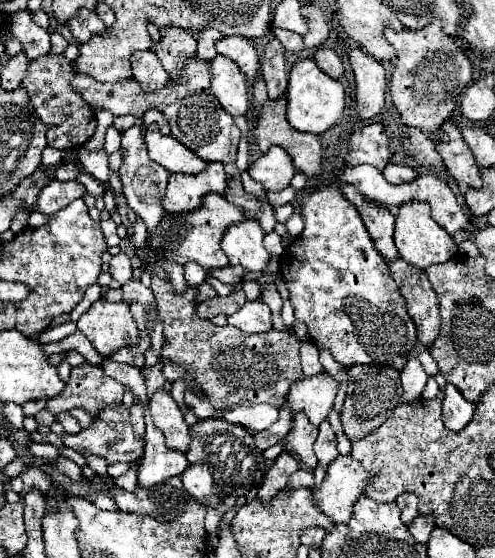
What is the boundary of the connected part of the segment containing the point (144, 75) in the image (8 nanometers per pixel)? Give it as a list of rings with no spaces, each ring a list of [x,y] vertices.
[[[151,49],[133,53],[131,67],[133,67],[135,81],[141,85],[143,91],[157,91],[157,89],[165,87],[165,83],[169,79],[161,61],[157,59],[157,55]]]

